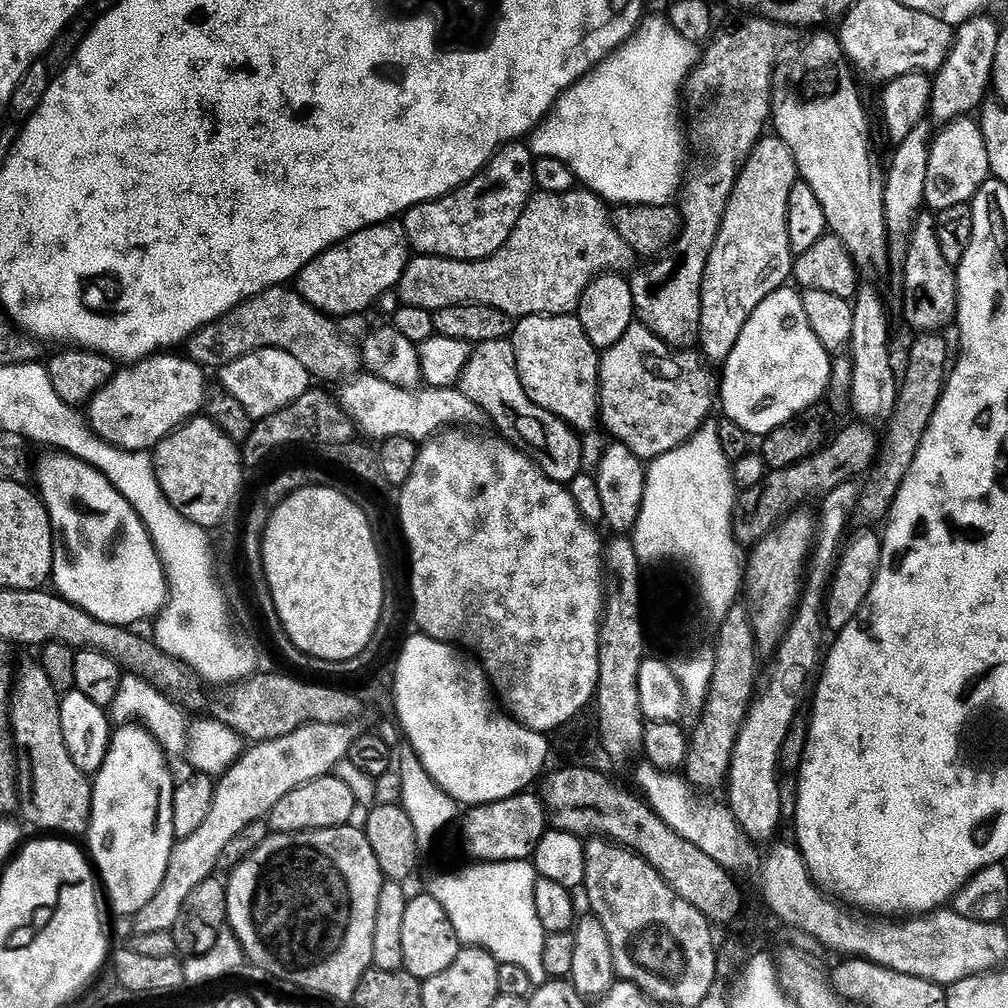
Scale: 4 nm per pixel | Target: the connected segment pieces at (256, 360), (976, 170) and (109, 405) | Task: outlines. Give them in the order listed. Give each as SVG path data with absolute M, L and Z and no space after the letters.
M274 348L248 353L245 357L219 369L218 376L224 383L221 384L223 391L238 398L238 402L242 402L242 410L246 410L246 414L250 414L256 422L288 408L310 389L310 377L306 366L302 366L302 362L298 362L298 359L290 354Z
M961 118L952 124L945 124L931 143L924 203L936 214L952 206L971 205L974 197L985 187L984 183L990 180L991 171L990 158L986 154L986 138L979 123L972 118Z
M157 354L121 367L111 383L87 405L86 420L92 431L98 433L106 442L125 448L127 452L148 452L161 444L181 424L187 424L189 420L199 417L210 396L208 380L204 377L205 369L183 355L172 355L176 354Z

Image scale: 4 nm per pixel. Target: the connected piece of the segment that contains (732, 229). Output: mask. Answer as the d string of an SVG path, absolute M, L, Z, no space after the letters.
M768 134L757 142L736 178L724 221L720 224L720 233L716 236L708 259L708 269L702 286L702 318L698 344L700 348L704 347L702 356L705 361L713 360L717 366L723 365L734 350L750 314L754 314L754 310L758 310L758 306L762 306L762 302L766 302L770 294L785 287L793 279L794 253L788 229L788 203L791 191L798 183L799 174L800 170L790 146L782 142L779 136Z

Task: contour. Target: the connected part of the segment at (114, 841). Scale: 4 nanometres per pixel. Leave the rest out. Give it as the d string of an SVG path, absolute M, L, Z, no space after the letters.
M124 726L124 728L115 733L112 737L112 748L108 752L106 762L101 766L100 771L95 773L94 783L92 785L92 821L86 833L86 841L88 840L87 851L90 853L91 863L94 865L95 871L98 873L99 879L102 881L103 891L106 893L106 900L112 903L112 908L120 916L128 916L134 918L142 910L142 906L146 906L146 902L150 902L150 898L154 898L159 891L165 878L167 878L167 868L170 866L171 854L175 850L177 843L176 831L174 830L174 794L176 793L177 781L172 780L172 776L168 773L168 760L165 749L159 740L152 735L147 727L128 728L132 726Z

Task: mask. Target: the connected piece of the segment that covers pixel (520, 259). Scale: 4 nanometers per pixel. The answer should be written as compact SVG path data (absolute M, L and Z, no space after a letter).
M537 191L525 206L522 218L518 218L518 226L514 226L508 241L485 260L448 260L444 256L413 255L400 279L399 303L425 308L432 313L455 304L481 304L502 310L513 318L573 315L586 290L599 276L627 273L634 261L632 248L615 228L609 205L590 191L579 191Z

